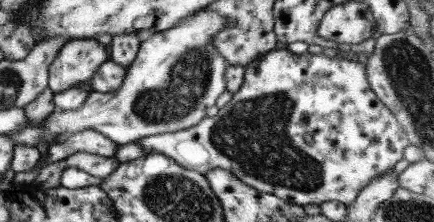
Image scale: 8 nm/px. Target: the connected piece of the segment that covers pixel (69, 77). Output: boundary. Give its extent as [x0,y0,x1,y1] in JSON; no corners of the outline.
[50,39,109,93]

